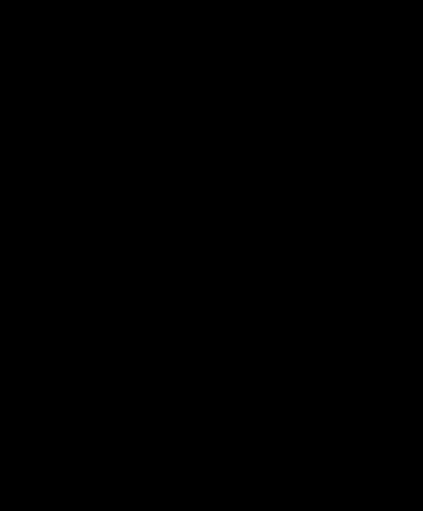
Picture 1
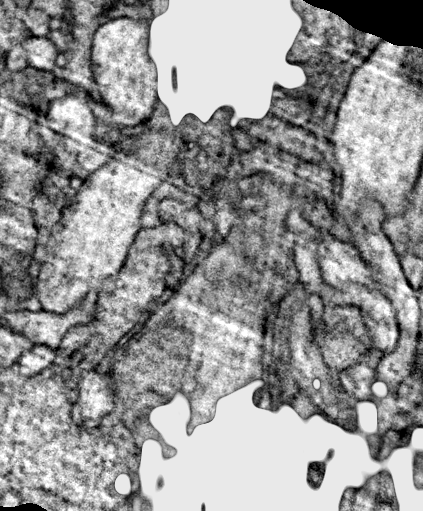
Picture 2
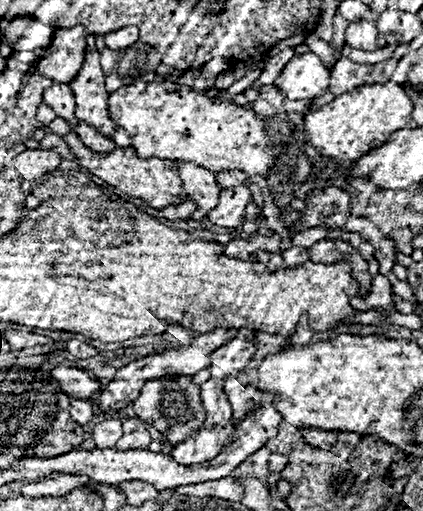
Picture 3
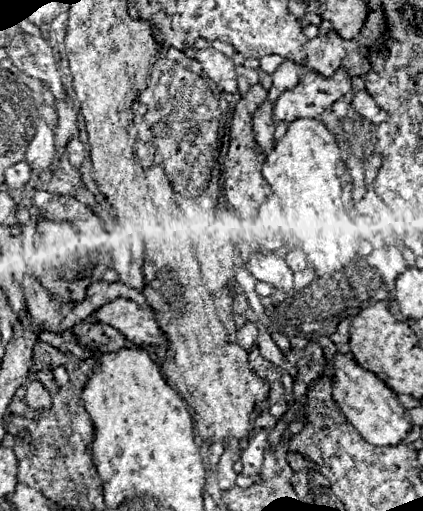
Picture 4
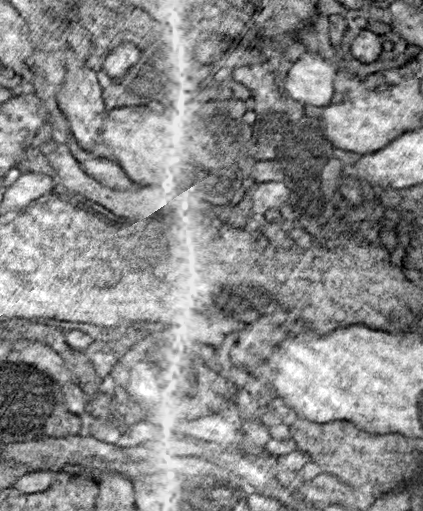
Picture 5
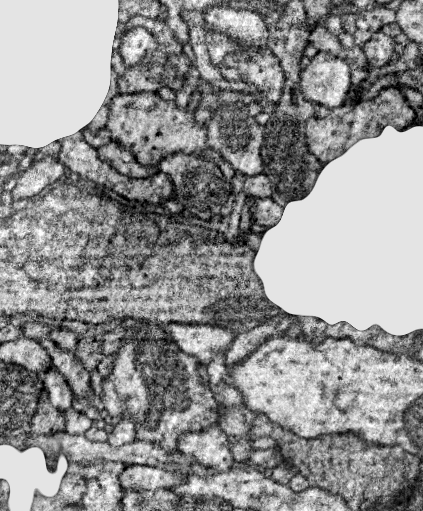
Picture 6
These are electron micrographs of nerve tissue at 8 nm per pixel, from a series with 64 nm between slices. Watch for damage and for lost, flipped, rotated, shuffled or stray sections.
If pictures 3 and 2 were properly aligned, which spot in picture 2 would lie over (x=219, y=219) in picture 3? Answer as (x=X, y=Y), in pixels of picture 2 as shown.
(x=189, y=232)

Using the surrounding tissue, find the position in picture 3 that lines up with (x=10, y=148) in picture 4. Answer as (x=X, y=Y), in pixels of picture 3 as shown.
(x=50, y=405)

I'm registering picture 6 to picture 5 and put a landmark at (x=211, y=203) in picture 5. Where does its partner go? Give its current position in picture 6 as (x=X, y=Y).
(x=200, y=218)

